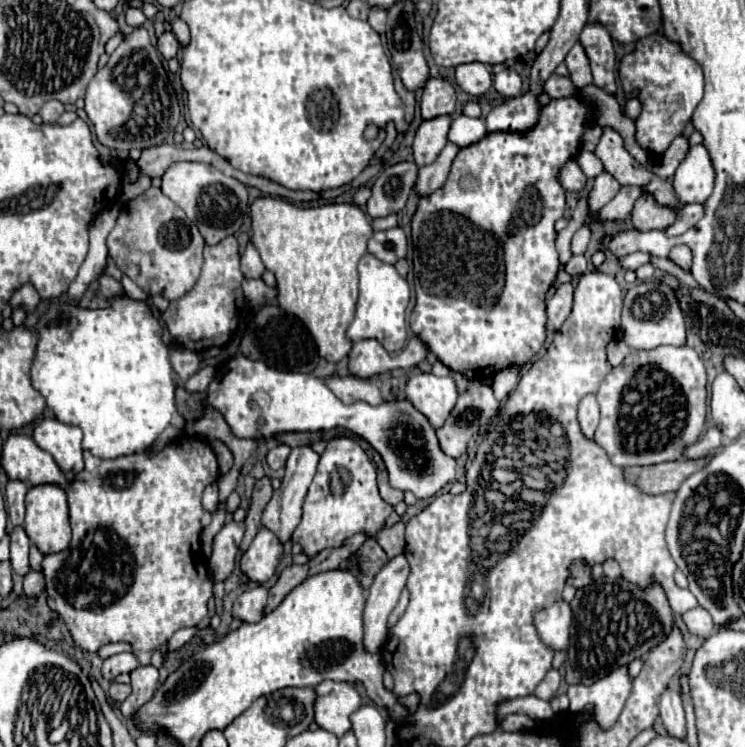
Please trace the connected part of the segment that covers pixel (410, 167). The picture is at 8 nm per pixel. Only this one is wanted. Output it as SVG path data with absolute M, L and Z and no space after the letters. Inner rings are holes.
M396 163L386 167L372 185L372 195L366 203L366 211L372 219L398 213L406 207L408 195L416 183L418 165L416 163Z

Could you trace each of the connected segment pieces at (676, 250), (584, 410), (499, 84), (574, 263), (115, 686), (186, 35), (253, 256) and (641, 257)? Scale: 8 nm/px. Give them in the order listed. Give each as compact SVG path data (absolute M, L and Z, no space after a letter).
M676 245L672 247L670 255L668 255L674 263L678 263L684 271L690 271L690 265L692 265L692 251L686 247L686 245Z
M586 395L580 401L578 407L578 421L582 427L582 433L586 439L594 439L594 431L598 427L598 419L600 419L600 411L598 411L598 403L594 395Z
M514 69L500 71L498 75L494 75L494 89L502 97L516 97L522 93L522 79Z
M572 255L572 259L564 265L564 271L574 277L574 275L586 273L586 267L588 267L588 261L584 255Z
M112 683L112 687L110 687L110 691L108 691L108 695L114 699L114 701L118 701L118 703L122 703L128 695L130 695L130 685L122 685L122 683Z
M180 18L172 23L172 31L177 36L181 47L185 47L190 41L190 31L187 24Z
M248 243L246 251L242 253L242 259L240 259L240 267L242 267L242 273L246 277L252 277L252 279L260 279L262 273L264 273L264 263L260 261L260 255L256 251L256 247L252 243Z
M630 253L630 255L624 255L624 257L618 257L618 261L620 261L622 269L636 271L640 265L650 261L650 253Z

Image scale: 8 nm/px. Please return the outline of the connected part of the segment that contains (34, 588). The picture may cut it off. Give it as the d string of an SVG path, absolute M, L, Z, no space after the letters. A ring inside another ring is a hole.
M30 571L24 577L24 595L36 599L36 595L40 595L42 591L44 591L44 575L38 571Z

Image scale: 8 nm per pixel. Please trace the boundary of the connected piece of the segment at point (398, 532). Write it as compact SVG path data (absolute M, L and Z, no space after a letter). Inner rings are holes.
M396 523L394 527L384 527L380 531L380 545L388 553L388 557L396 557L404 551L404 523Z

